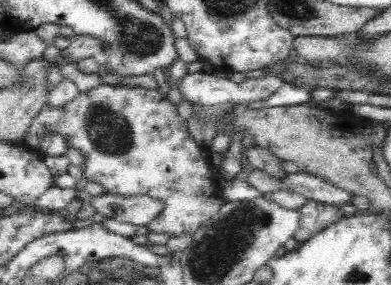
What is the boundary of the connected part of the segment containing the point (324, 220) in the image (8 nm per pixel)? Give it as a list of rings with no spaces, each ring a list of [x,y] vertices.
[[[310,200],[304,205],[304,207],[298,208],[298,210],[301,210],[301,218],[298,229],[293,236],[298,242],[305,241],[345,218],[340,208],[329,206],[329,204]]]

